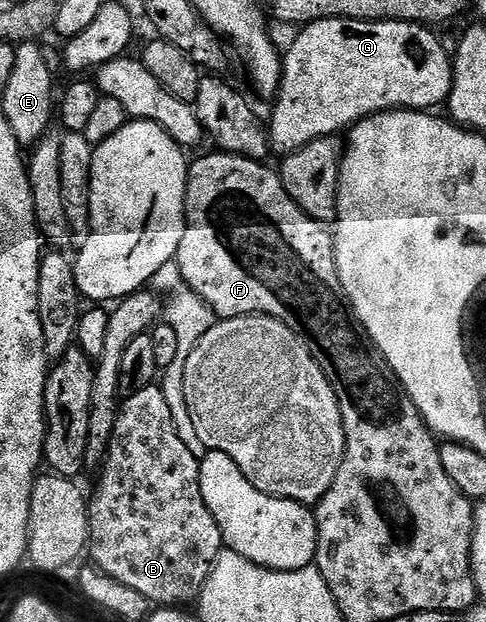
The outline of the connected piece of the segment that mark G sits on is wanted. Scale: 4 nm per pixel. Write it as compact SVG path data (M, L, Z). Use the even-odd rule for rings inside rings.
M316 19L313 23L307 23L302 31L294 39L294 44L287 49L282 59L282 78L276 87L276 98L273 100L274 112L268 118L268 134L270 136L271 152L278 157L285 157L294 151L299 151L304 145L308 145L313 139L325 139L337 136L337 131L345 132L353 128L355 123L362 122L370 115L383 113L414 112L426 113L431 109L447 102L450 98L450 90L454 84L454 64L449 50L442 48L442 43L433 35L429 26L421 23L405 23L399 19Z

